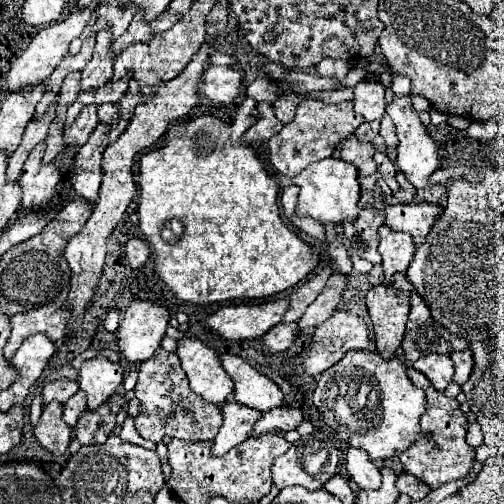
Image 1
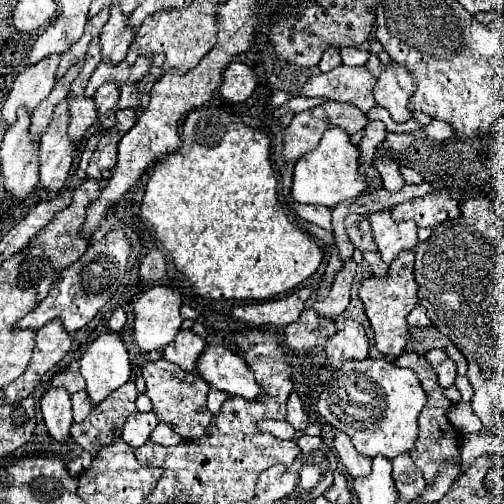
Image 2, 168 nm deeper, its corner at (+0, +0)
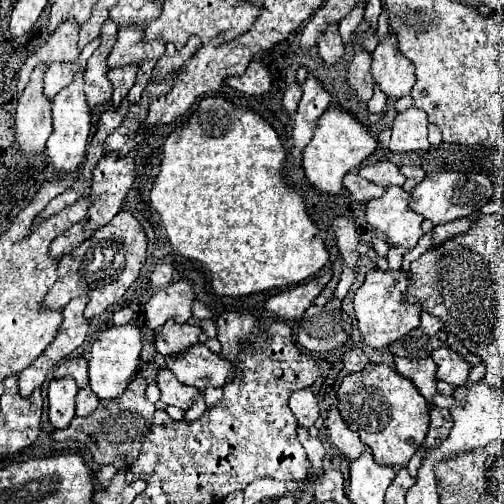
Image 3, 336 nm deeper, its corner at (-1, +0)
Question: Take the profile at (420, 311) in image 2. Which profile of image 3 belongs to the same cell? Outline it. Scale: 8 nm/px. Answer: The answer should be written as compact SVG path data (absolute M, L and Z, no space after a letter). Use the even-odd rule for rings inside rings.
M423 312L423 314L421 314L421 326L419 326L419 328L421 328L425 334L435 336L435 334L443 328L443 322L441 322L439 318L435 318L435 316Z

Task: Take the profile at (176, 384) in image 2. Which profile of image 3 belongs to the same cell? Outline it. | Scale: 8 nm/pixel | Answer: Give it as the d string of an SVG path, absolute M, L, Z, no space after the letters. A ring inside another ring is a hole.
M159 370L157 386L161 390L161 400L165 404L177 406L181 410L189 410L193 406L193 402L199 398L197 388L189 388L185 384L181 384L169 370Z

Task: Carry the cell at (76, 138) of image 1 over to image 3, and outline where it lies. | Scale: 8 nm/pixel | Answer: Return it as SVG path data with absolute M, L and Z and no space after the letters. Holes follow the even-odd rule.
M137 62L125 64L125 66L117 66L117 68L113 68L113 70L109 72L109 80L113 82L113 88L115 88L113 98L111 98L111 102L113 102L115 108L117 108L117 106L121 104L121 100L129 94L131 86L135 84L137 72L139 72L139 64L137 64Z

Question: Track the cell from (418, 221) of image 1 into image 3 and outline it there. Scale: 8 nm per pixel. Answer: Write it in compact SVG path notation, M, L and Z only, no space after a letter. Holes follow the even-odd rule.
M435 172L417 184L411 192L413 210L433 224L447 224L451 220L471 216L481 210L495 194L493 182L481 172Z

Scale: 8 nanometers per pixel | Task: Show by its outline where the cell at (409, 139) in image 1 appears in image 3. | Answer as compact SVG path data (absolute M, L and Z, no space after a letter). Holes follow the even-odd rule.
M387 32L387 36L377 44L371 74L379 88L393 100L411 92L415 72L413 64L397 48L397 34Z

